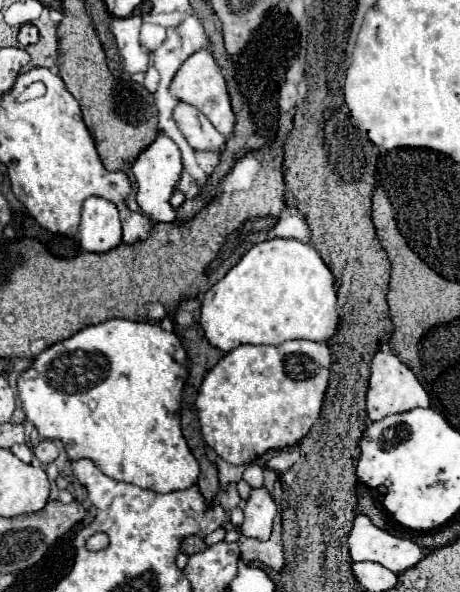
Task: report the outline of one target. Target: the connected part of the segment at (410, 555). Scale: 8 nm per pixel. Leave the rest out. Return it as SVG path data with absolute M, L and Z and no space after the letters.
M356 515L348 539L348 549L352 561L374 561L394 571L396 575L414 567L428 555L426 547L378 529L366 515Z

